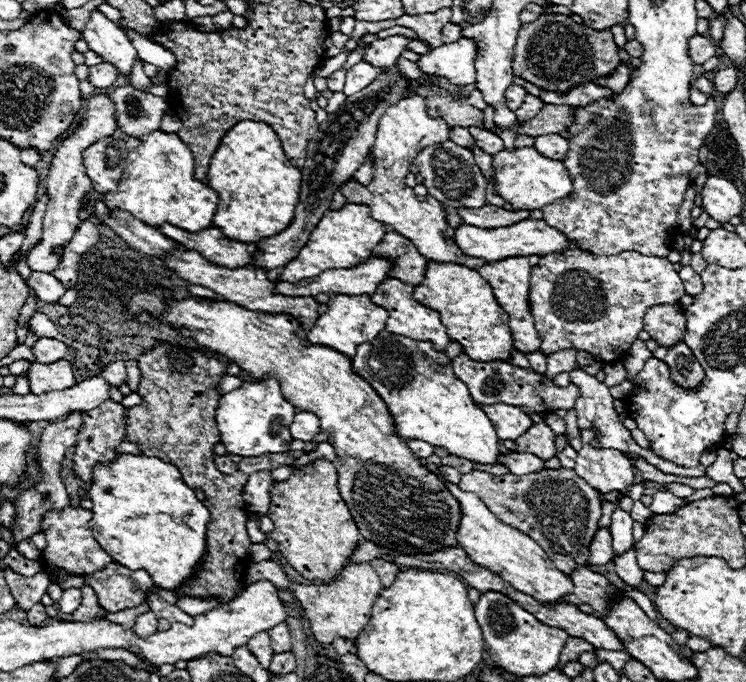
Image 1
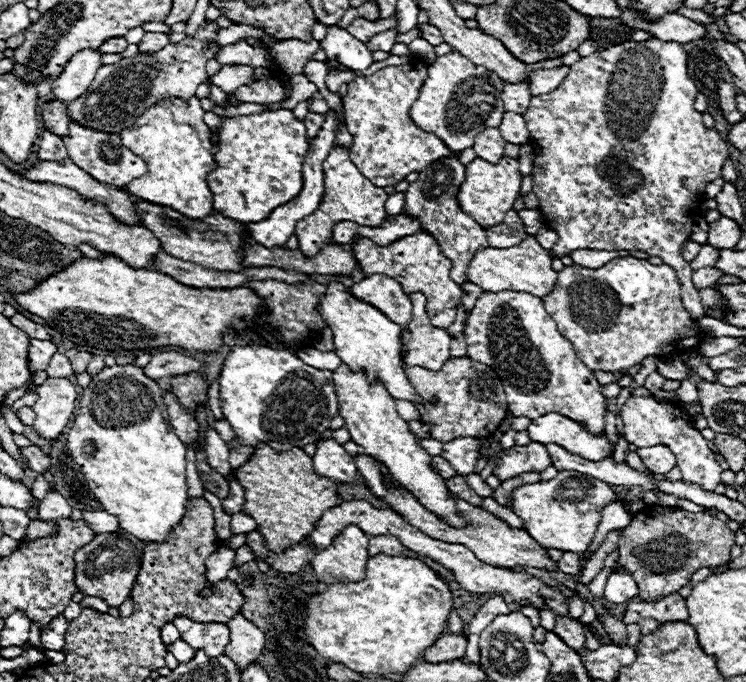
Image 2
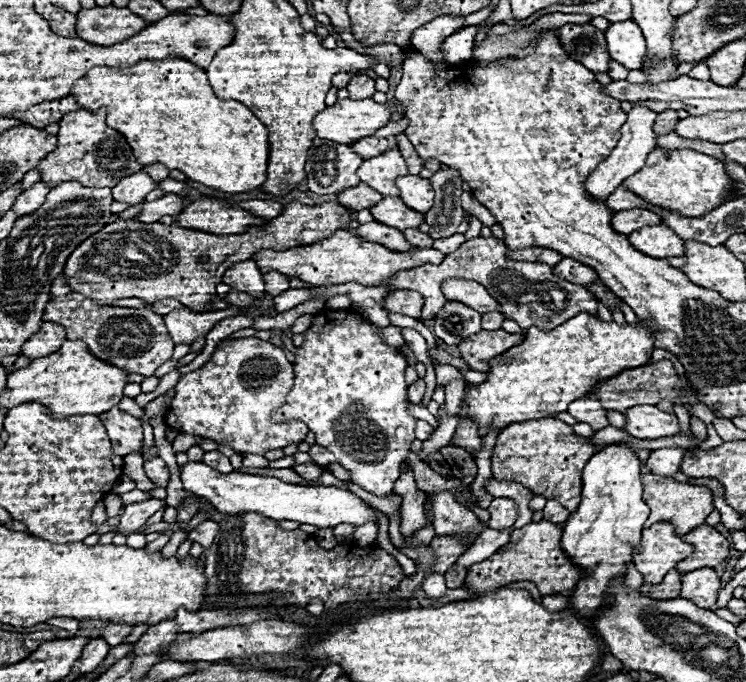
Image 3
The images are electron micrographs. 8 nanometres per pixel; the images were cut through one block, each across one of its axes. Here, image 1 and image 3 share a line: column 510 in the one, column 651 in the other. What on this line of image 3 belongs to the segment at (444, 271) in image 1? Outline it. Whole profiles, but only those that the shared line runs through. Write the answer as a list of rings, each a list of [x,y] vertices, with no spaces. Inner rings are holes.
[[[586,312],[576,314],[566,324],[554,328],[554,330],[540,330],[532,326],[524,342],[520,346],[514,346],[506,350],[504,354],[490,360],[488,378],[482,384],[470,384],[466,386],[466,396],[462,410],[458,412],[460,418],[468,418],[478,424],[478,434],[484,436],[490,430],[502,430],[506,424],[516,424],[522,420],[540,420],[542,416],[556,416],[560,412],[568,410],[568,404],[588,396],[602,380],[610,380],[614,372],[622,372],[622,368],[638,368],[650,360],[650,352],[654,350],[654,334],[648,326],[642,322],[638,328],[632,326],[618,326],[616,322],[602,322],[592,318]]]

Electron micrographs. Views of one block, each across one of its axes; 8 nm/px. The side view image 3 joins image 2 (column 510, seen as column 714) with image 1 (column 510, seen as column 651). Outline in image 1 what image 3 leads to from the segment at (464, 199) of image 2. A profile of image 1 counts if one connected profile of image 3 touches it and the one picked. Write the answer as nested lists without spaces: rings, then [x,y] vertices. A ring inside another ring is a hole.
[[[516,148],[514,152],[502,150],[492,156],[496,174],[496,194],[500,194],[514,210],[536,210],[544,208],[572,192],[572,178],[564,168],[564,162],[552,160],[536,152],[534,148]]]

